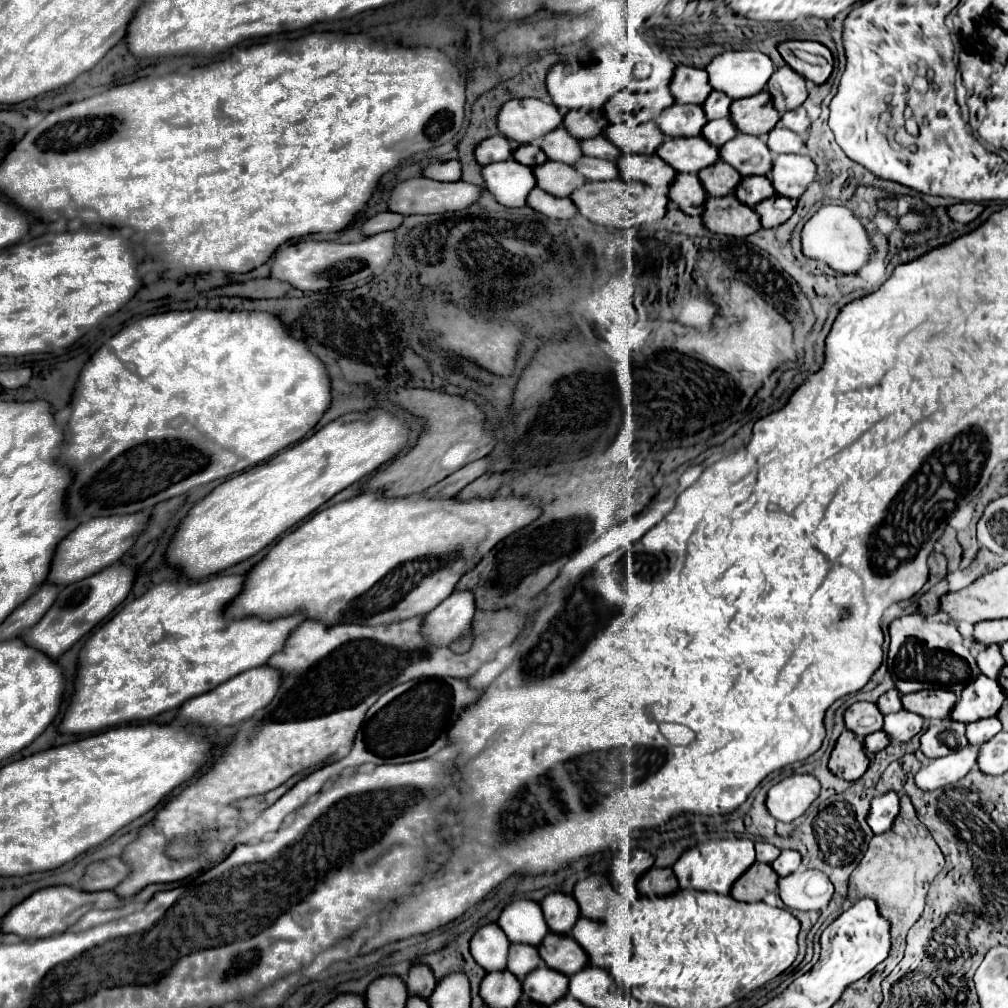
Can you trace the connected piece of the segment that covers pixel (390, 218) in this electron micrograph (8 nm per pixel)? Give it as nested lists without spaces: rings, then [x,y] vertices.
[[[390,211],[378,213],[378,215],[374,215],[374,217],[370,217],[370,219],[364,221],[364,225],[362,225],[362,235],[370,237],[370,235],[374,235],[374,233],[392,231],[392,229],[396,229],[396,227],[402,223],[402,219],[404,219],[402,215],[396,215],[396,213],[390,213]]]

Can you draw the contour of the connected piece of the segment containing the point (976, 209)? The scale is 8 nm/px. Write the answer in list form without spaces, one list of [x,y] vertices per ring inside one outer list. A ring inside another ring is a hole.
[[[956,203],[956,205],[952,205],[952,207],[948,207],[948,215],[954,219],[954,221],[958,221],[958,223],[970,223],[970,221],[974,221],[980,213],[984,211],[984,205],[980,203]]]

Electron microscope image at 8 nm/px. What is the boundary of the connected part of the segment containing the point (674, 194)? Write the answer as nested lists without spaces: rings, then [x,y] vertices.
[[[678,173],[674,177],[674,183],[668,187],[668,199],[678,205],[678,209],[686,215],[702,215],[706,191],[700,185],[700,179],[696,175]]]

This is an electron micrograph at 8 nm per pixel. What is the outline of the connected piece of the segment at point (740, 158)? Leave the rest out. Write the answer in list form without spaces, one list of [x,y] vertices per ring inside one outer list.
[[[738,133],[734,139],[720,147],[720,159],[732,165],[740,175],[768,175],[772,169],[772,157],[762,137]]]

